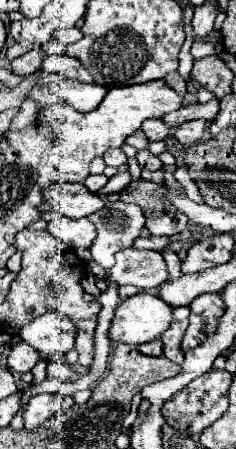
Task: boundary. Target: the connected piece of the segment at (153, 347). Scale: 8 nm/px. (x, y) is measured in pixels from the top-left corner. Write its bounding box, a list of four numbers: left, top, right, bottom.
[138,339,162,357]

